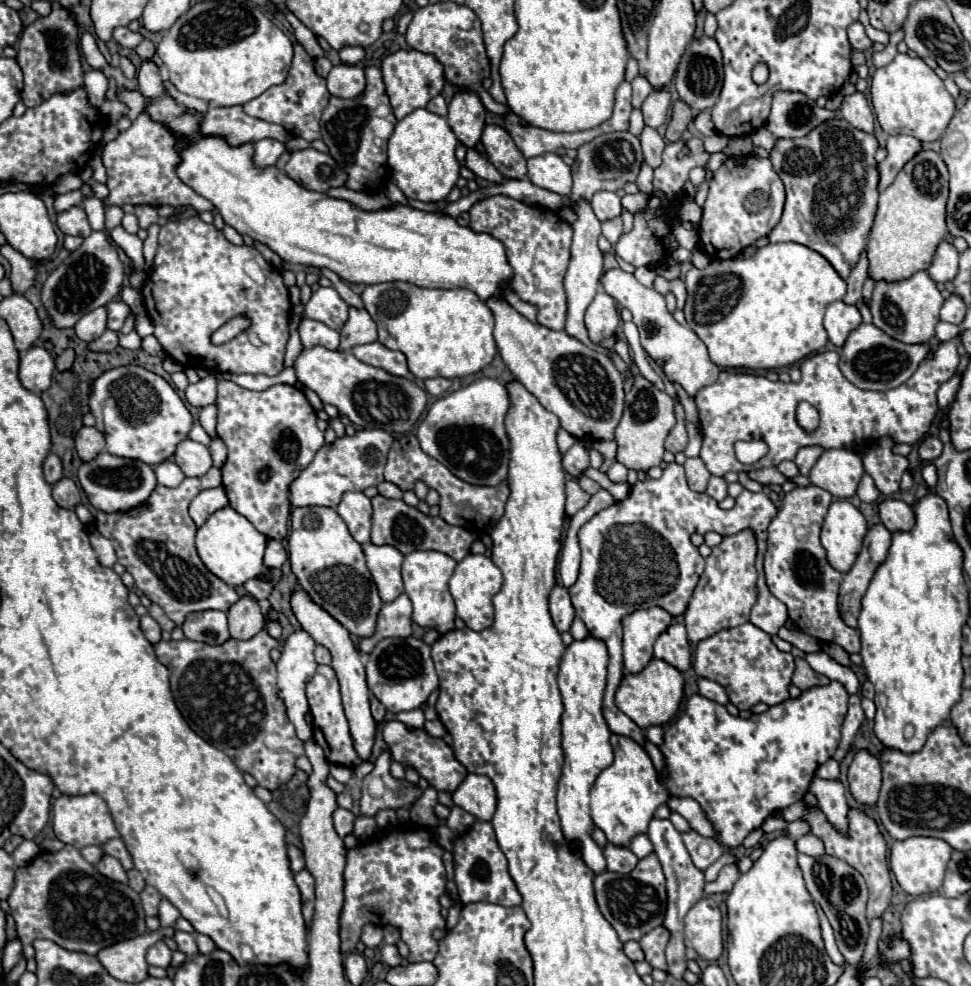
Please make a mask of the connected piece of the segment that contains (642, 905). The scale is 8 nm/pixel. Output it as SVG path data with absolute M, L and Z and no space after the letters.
M654 853L640 859L636 869L628 875L618 875L612 871L600 873L594 877L594 893L596 903L604 919L616 929L622 943L638 941L650 929L660 927L666 913L666 887L664 887L664 873L660 861Z

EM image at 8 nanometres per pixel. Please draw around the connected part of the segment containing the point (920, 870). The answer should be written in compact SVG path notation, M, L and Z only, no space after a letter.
M908 837L904 841L894 841L890 849L890 869L896 875L900 887L910 895L934 893L942 887L946 865L950 861L952 847L942 839L932 837Z

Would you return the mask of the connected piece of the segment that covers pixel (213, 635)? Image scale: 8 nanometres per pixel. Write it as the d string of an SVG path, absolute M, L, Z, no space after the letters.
M200 611L190 613L182 623L182 631L186 639L202 641L210 645L220 645L222 641L230 639L228 633L228 619L224 611Z

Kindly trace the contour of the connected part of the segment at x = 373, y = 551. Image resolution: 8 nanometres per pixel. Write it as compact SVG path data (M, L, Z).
M364 545L364 555L366 555L366 565L372 573L372 579L380 591L380 599L384 603L394 601L404 593L402 587L402 577L400 577L400 567L404 561L404 555L398 553L392 545Z

